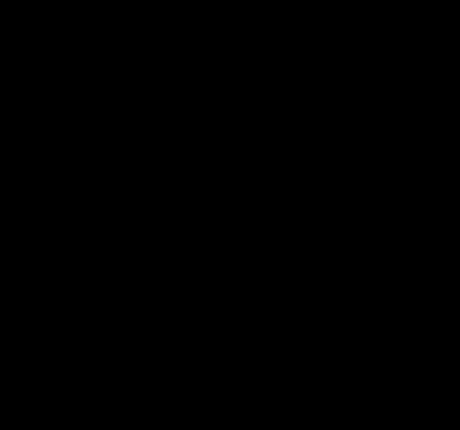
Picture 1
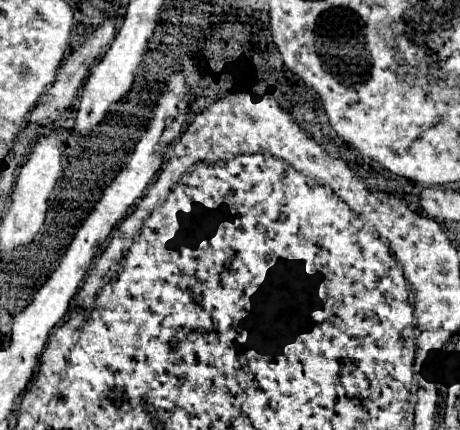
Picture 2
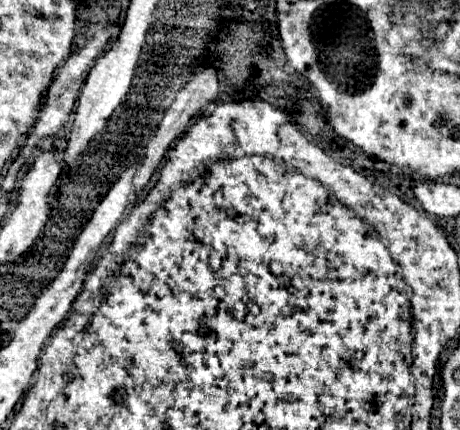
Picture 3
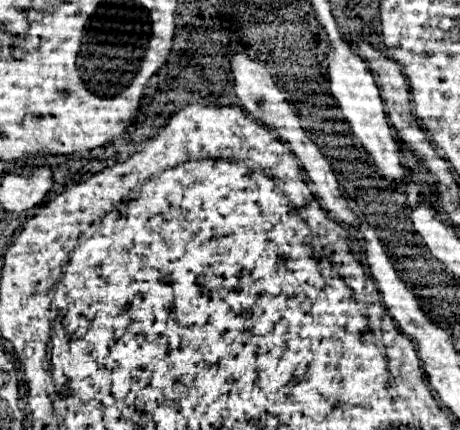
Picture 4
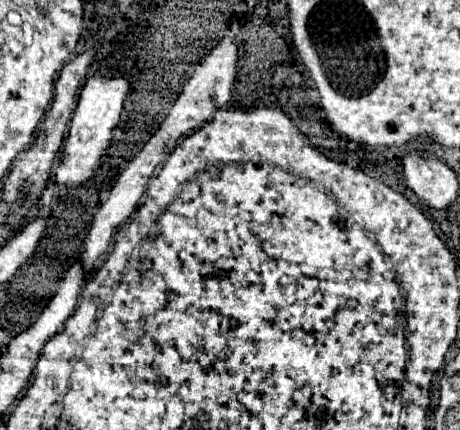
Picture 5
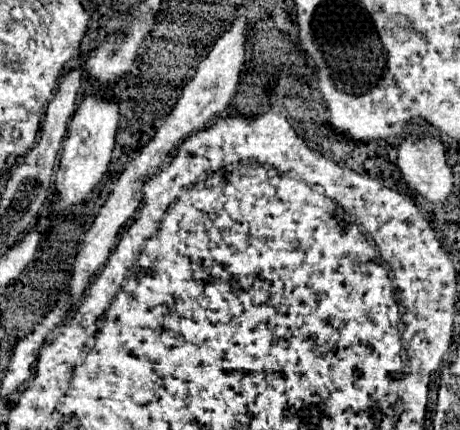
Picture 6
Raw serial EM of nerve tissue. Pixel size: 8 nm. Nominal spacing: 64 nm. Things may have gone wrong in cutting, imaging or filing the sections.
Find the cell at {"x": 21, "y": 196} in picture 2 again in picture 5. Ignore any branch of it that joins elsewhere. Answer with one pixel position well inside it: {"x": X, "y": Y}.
{"x": 16, "y": 252}

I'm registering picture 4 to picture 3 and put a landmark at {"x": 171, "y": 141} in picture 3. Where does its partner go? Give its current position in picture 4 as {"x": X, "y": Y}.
{"x": 288, "y": 141}

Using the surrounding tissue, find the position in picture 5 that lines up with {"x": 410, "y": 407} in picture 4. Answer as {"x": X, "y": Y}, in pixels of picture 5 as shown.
{"x": 49, "y": 407}

